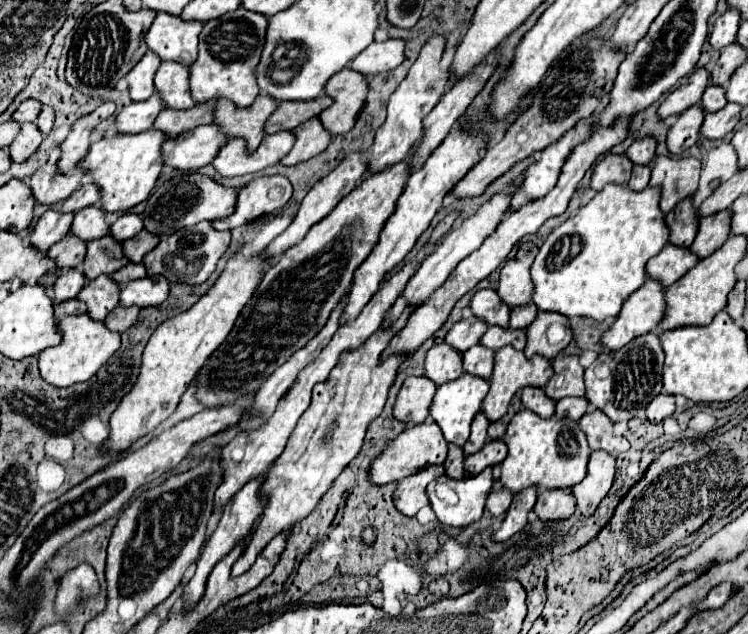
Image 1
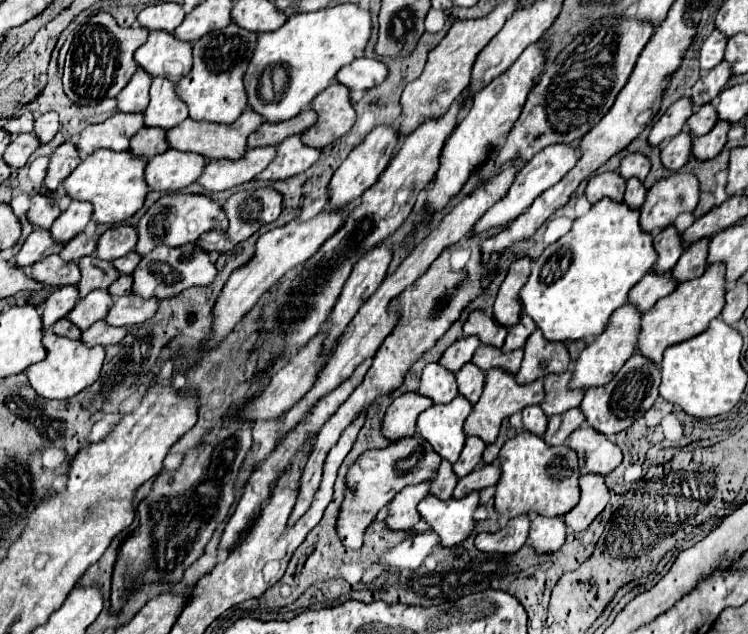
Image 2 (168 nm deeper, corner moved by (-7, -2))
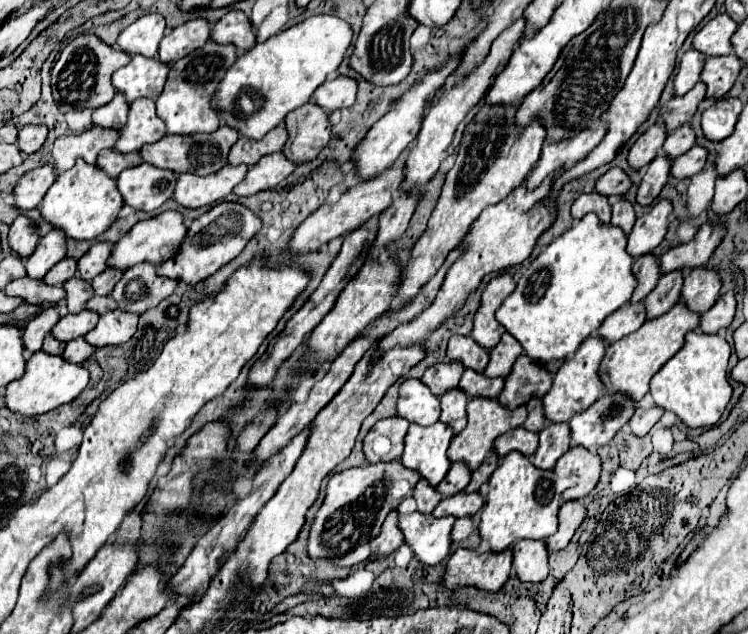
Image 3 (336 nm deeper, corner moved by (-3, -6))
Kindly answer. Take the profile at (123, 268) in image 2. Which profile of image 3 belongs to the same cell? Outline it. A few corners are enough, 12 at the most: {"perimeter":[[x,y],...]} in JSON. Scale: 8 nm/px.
{"perimeter":[[104,269],[92,279],[96,295],[108,295],[124,275],[122,269]]}

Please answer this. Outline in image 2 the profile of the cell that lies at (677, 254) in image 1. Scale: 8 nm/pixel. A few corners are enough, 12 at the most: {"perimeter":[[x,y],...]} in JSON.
{"perimeter":[[650,271],[628,293],[628,303],[646,313],[658,299],[676,289],[670,273]]}

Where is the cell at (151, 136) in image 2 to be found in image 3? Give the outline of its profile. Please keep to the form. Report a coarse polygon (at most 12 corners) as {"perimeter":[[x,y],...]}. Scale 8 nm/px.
{"perimeter":[[116,149],[98,153],[96,165],[110,177],[140,165],[140,151],[122,155]]}

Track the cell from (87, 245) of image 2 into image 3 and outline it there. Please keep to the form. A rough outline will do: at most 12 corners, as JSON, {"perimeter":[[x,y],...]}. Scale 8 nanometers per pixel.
{"perimeter":[[64,257],[46,275],[50,285],[62,285],[76,275],[76,259]]}

